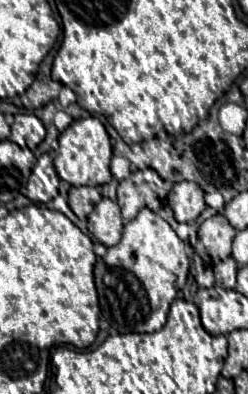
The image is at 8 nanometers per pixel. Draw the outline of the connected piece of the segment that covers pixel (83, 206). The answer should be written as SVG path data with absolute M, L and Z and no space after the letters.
M73 186L69 190L69 206L79 219L87 218L99 200L101 200L101 194L93 186Z

